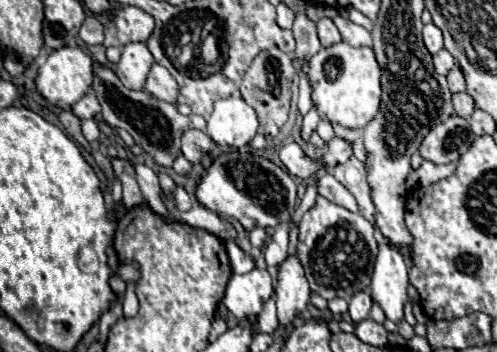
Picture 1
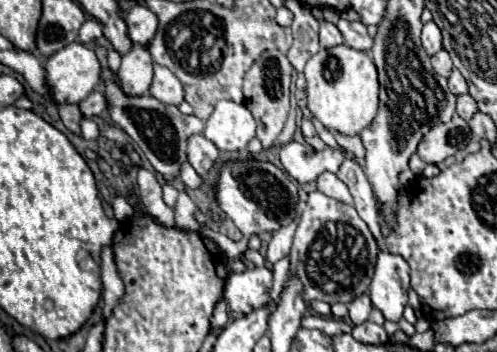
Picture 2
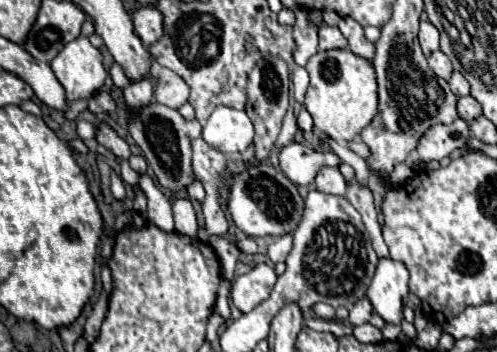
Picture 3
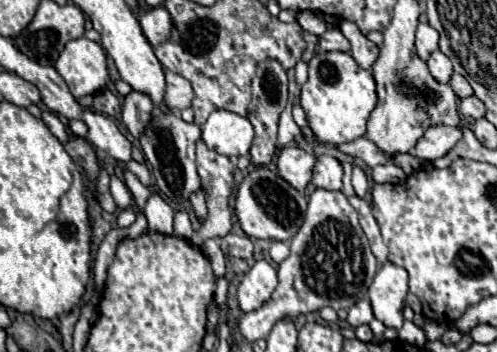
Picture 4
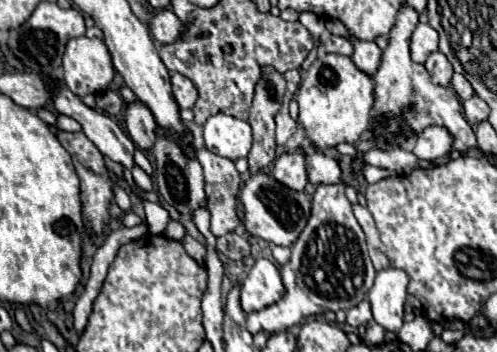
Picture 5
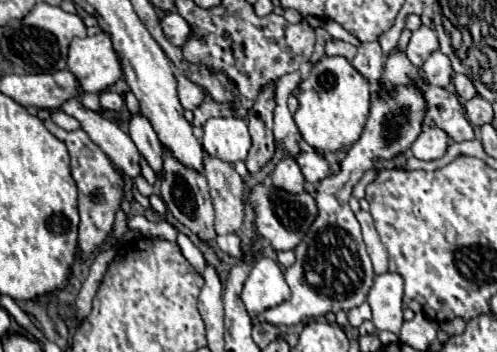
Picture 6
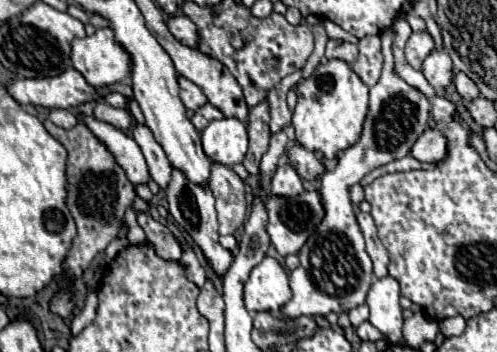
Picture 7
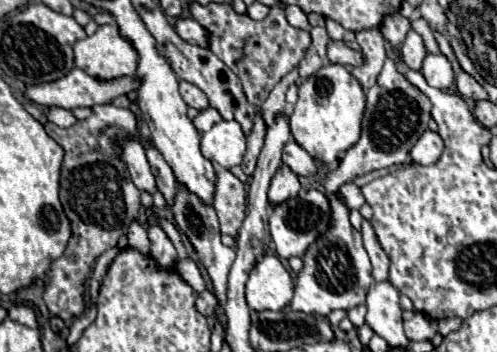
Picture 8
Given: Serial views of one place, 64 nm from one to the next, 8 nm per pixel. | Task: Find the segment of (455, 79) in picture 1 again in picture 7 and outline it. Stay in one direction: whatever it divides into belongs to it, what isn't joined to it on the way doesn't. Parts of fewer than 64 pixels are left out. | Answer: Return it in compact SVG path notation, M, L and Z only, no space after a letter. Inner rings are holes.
M458 72L458 74L454 76L454 84L456 84L458 94L460 94L464 100L474 100L474 98L480 96L478 86L476 86L464 72Z

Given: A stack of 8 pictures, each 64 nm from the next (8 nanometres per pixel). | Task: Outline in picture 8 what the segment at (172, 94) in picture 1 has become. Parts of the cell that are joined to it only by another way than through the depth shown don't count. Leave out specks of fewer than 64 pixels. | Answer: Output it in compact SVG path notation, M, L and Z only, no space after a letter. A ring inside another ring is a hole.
M182 80L182 82L180 82L180 94L182 94L182 100L184 100L188 106L192 106L192 108L196 108L196 110L208 108L208 98L206 98L206 94L204 94L200 88L196 88L194 84Z

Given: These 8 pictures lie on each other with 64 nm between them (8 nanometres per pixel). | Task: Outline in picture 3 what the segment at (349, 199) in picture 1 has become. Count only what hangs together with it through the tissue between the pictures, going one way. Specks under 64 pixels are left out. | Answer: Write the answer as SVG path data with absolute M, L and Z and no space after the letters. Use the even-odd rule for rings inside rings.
M322 168L316 176L316 188L326 194L346 196L346 180L338 168Z

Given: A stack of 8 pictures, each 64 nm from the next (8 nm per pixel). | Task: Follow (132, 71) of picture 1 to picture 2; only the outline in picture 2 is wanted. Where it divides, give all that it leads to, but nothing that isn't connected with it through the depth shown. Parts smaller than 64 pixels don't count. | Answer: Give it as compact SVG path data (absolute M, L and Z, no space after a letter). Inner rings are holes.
M134 44L128 56L122 56L118 82L126 94L146 94L152 82L152 56L146 46Z

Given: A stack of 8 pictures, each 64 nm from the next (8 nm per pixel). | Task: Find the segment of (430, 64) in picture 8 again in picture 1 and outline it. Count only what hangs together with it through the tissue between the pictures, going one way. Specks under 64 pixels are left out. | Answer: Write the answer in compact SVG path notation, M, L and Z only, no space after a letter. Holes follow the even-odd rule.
M440 50L436 56L434 56L434 66L436 66L436 72L438 74L448 74L448 70L454 68L454 58L448 50Z

